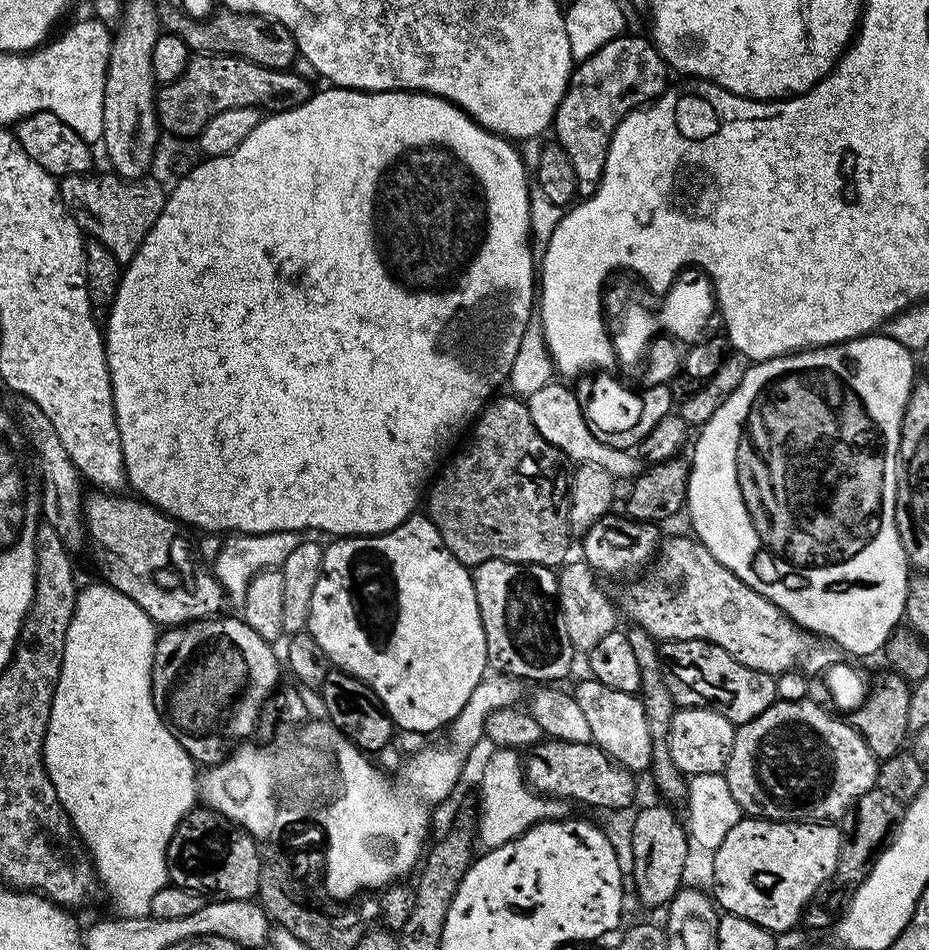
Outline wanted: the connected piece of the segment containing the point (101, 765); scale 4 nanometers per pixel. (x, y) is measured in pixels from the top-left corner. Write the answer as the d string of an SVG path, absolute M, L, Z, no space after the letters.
M97 582L89 588L81 587L76 594L74 618L70 618L70 630L66 630L66 646L62 654L62 670L58 674L58 682L54 690L54 698L50 706L50 718L46 726L44 739L44 765L48 771L50 782L54 782L54 790L58 794L58 802L66 810L77 837L86 845L92 863L96 866L99 883L108 891L112 904L119 917L142 917L150 914L150 902L159 888L169 883L168 847L174 830L184 821L184 816L198 804L198 771L197 765L184 747L176 740L176 732L158 714L152 697L152 655L156 649L157 625L126 594L111 588L109 584Z

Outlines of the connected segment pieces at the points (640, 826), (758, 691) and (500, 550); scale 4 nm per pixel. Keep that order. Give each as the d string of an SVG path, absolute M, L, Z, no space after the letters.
M667 803L652 804L644 808L632 820L632 872L630 868L630 884L636 887L636 896L648 908L663 909L684 884L683 871L689 842L687 827L682 823L682 816L675 812L675 807Z
M665 640L660 644L660 661L666 686L677 705L713 708L737 726L758 718L778 699L777 677L762 670L749 670L709 640Z
M497 395L484 405L483 412L471 425L468 445L453 458L452 465L444 473L441 471L435 477L426 492L426 515L434 522L450 554L469 570L491 560L537 564L556 570L569 559L568 547L572 544L573 533L568 523L570 472L564 469L563 454L538 434L527 403L515 395L507 395Z

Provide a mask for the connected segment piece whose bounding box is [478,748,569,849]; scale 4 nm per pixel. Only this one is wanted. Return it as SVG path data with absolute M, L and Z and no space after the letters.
M496 748L484 764L478 795L478 840L485 849L497 848L522 835L543 820L562 820L569 815L569 805L559 798L545 796L528 786L519 751Z

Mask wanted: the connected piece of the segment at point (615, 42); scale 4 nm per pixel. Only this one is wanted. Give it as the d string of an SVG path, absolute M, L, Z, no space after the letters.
M647 35L618 36L606 42L600 50L573 67L568 89L556 111L554 140L562 146L562 150L566 150L566 154L570 154L570 162L578 178L577 197L587 198L598 190L602 182L602 174L606 170L606 158L610 150L612 135L616 132L617 126L628 117L630 112L636 108L643 108L644 105L657 100L663 92L667 92L670 87L668 76L670 77L668 63L660 57L659 48L653 45Z

